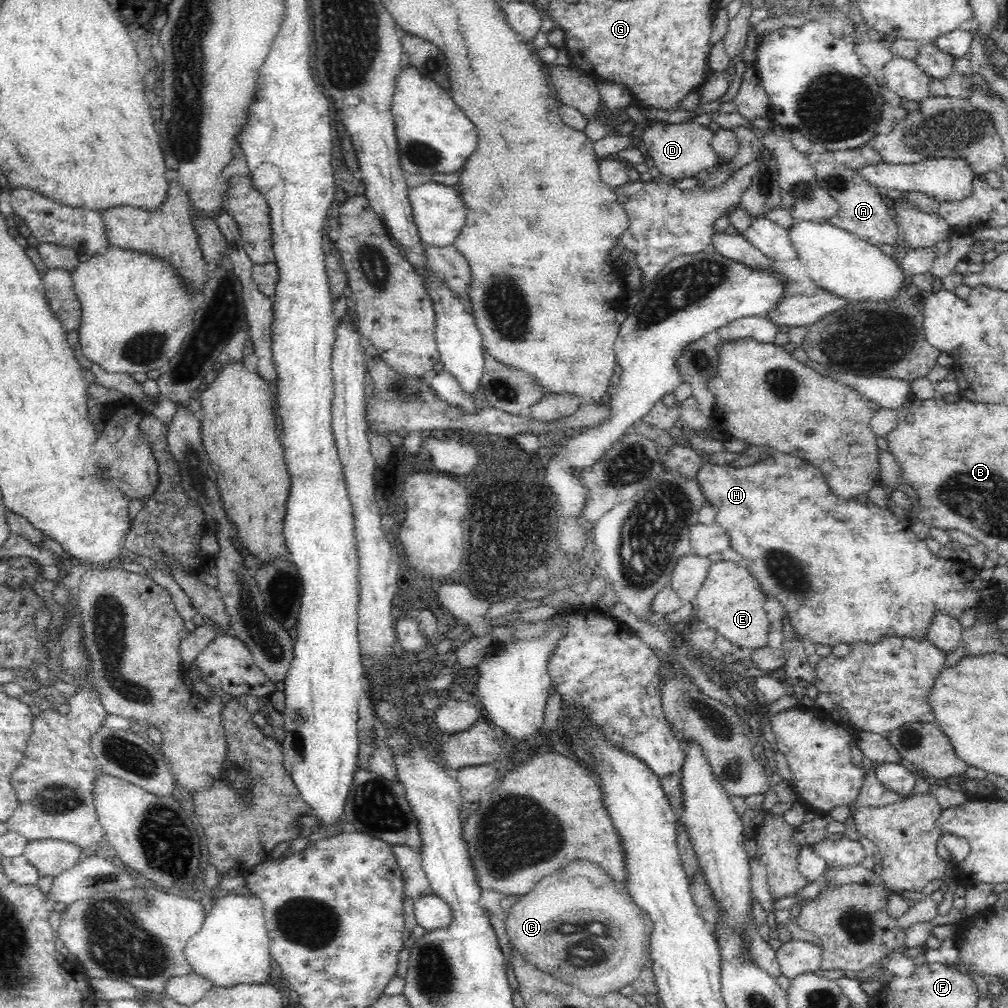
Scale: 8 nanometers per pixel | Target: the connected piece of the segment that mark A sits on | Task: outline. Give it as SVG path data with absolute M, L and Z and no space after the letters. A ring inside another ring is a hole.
M812 151L807 153L806 158L813 166L820 186L838 203L837 214L830 219L824 220L835 228L842 228L865 240L868 244L896 244L902 238L901 229L896 225L889 210L886 199L878 196L872 185L864 180L855 170L846 165L838 164L831 154L816 154Z

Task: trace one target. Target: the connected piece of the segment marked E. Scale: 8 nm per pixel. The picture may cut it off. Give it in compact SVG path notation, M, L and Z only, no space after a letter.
M738 561L712 562L707 578L695 597L693 619L713 629L718 636L724 636L733 648L762 648L767 645L770 622L764 611L766 598L747 571L744 563Z

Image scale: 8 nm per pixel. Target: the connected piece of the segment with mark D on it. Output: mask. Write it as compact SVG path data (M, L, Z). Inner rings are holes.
M652 124L650 128L645 128L643 131L643 144L650 155L650 163L652 172L658 172L667 181L673 182L696 176L701 170L713 170L721 164L719 157L711 146L713 132L708 127L692 124Z

